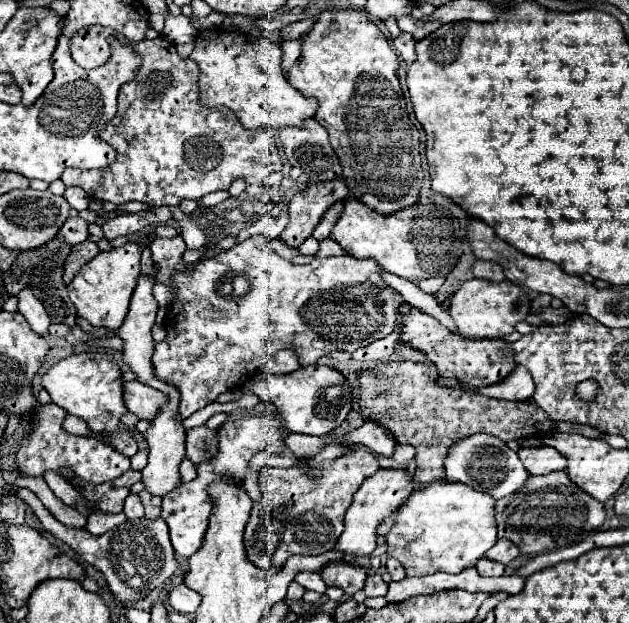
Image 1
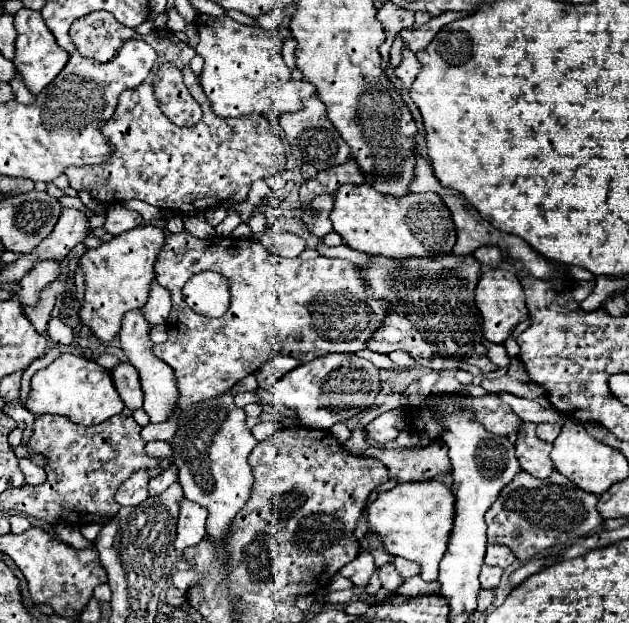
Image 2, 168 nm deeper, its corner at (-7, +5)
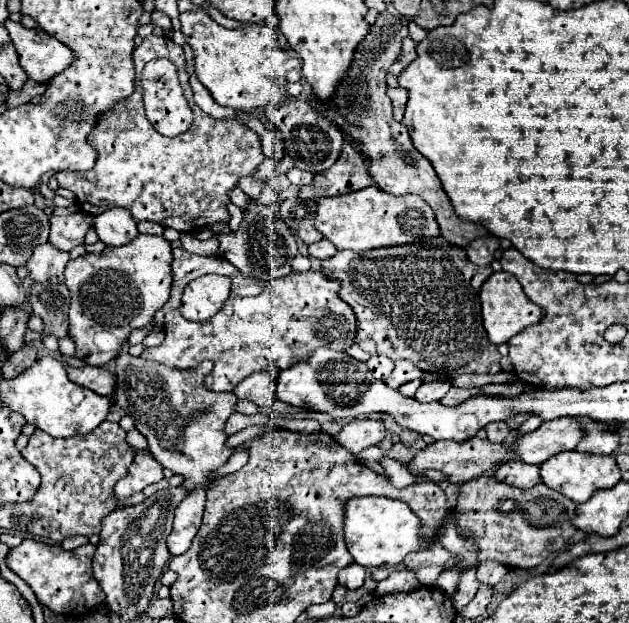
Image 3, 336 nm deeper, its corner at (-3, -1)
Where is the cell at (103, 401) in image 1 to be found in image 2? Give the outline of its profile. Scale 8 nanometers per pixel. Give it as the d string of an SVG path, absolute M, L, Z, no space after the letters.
M62 353L54 363L40 369L32 377L32 391L28 395L26 409L36 415L42 413L66 415L76 423L94 425L94 423L102 423L112 415L122 413L124 401L120 399L108 369L100 367L96 361L86 359L82 355Z

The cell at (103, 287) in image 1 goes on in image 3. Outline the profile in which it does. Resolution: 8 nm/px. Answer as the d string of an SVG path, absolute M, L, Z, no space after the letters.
M138 235L134 241L122 247L106 247L102 253L88 253L78 259L70 259L64 271L64 283L70 291L72 305L68 311L70 327L68 335L76 343L76 357L86 361L86 365L104 367L110 359L120 353L120 347L126 343L128 335L134 329L148 327L154 321L154 313L170 299L172 287L172 247L164 237Z

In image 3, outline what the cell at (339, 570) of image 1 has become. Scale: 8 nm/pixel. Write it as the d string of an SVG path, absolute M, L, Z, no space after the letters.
M348 565L344 569L340 569L338 573L338 585L354 591L354 589L360 589L364 585L364 577L366 577L366 569L362 565Z

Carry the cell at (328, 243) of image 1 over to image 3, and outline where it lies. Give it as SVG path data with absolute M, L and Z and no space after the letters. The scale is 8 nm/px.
M322 239L322 241L314 243L314 245L310 245L310 247L308 247L308 253L310 253L310 257L326 259L328 255L336 253L336 249L334 249L334 245L330 245L330 241L328 241L328 239Z

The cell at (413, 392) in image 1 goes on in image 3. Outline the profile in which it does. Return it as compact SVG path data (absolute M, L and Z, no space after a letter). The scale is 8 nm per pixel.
M498 421L498 423L490 423L488 425L488 439L490 441L504 441L506 437L508 437L508 433L510 433L510 429L508 429L508 425L504 423L504 421Z

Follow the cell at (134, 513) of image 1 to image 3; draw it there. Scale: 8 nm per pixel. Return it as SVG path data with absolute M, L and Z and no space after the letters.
M134 455L134 463L130 465L128 475L116 485L116 497L120 503L124 503L132 493L142 491L146 485L162 481L162 465L152 455Z

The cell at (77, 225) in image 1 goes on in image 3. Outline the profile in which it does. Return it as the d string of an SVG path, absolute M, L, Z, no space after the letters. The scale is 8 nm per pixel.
M74 213L66 217L50 217L50 243L58 249L70 251L76 245L84 245L88 229L94 225L94 217L88 213Z

